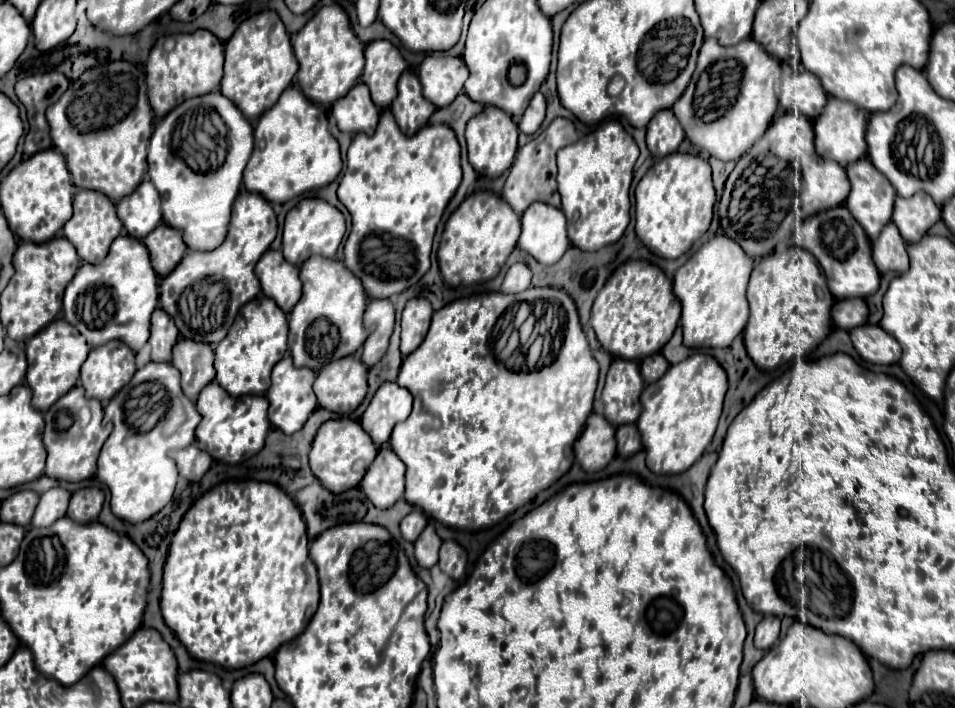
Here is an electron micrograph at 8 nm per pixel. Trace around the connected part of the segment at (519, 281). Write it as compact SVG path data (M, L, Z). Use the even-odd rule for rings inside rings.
M516 262L510 266L510 270L506 272L506 278L502 282L502 292L504 294L516 294L516 292L522 292L530 286L530 278L532 278L532 272L526 264L522 262Z

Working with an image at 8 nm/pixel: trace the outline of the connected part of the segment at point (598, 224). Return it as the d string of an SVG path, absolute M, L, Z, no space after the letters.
M610 120L574 144L558 150L558 192L562 196L562 212L568 218L568 238L580 250L598 250L606 244L616 242L626 226L628 226L628 210L630 210L630 182L632 182L632 168L638 160L638 146L634 138L622 128L620 122Z

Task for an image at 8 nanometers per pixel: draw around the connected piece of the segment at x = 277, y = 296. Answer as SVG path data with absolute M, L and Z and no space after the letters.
M266 250L254 270L260 278L262 292L276 300L276 304L288 314L302 296L298 266L286 262L280 250Z

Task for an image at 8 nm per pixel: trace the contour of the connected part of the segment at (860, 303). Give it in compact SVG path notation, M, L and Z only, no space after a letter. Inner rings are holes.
M836 300L832 306L832 320L838 328L850 330L866 324L868 306L864 300Z

